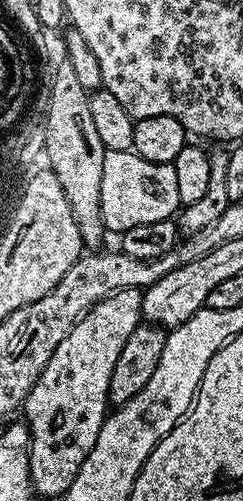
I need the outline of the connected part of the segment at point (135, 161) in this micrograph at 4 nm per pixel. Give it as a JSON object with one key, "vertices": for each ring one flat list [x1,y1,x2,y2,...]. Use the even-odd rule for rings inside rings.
{"vertices":[[134,150,107,151,105,168,101,168,101,220,104,231,111,233,112,230,115,236,121,236,129,228,138,228,141,224,157,224,157,220,174,219,180,206,177,196,177,172,172,163,145,160]]}

